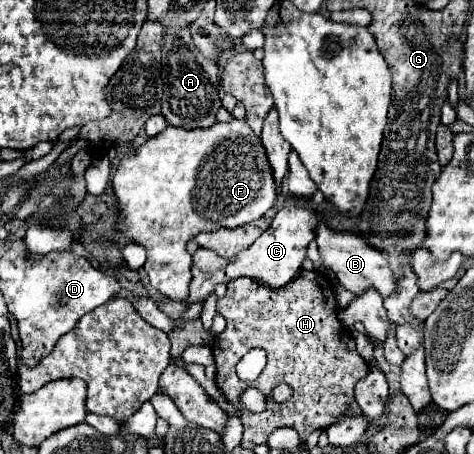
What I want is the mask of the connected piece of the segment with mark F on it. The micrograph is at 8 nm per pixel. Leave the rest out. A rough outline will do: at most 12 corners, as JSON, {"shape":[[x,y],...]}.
{"shape":[[247,119],[169,125],[121,159],[119,231],[189,295],[187,241],[277,201]]}

